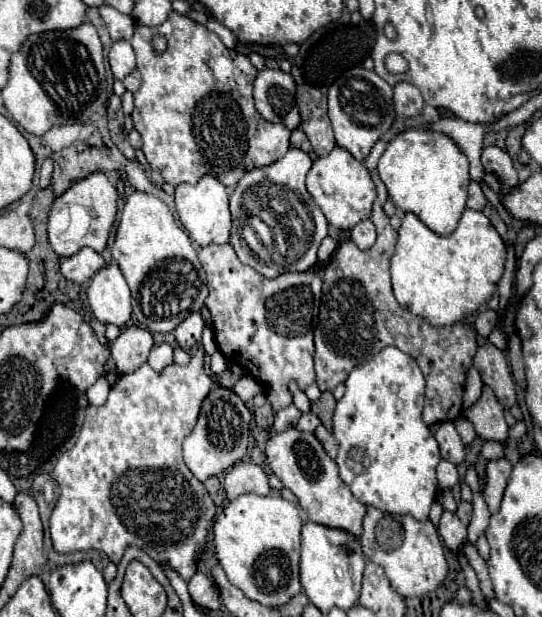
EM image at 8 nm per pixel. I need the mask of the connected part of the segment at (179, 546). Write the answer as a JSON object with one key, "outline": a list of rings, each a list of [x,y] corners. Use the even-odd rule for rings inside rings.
{"outline":[[[197,351],[185,367],[169,365],[161,375],[145,363],[115,381],[105,405],[87,407],[75,447],[65,451],[51,471],[51,477],[59,485],[59,499],[51,513],[49,531],[53,547],[59,553],[95,547],[105,551],[113,563],[119,563],[123,551],[135,545],[157,563],[167,563],[183,581],[195,575],[197,561],[205,551],[207,535],[217,513],[205,485],[187,469],[181,457],[181,443],[193,431],[201,403],[213,387],[211,377],[205,373],[203,357],[205,353]]]}

